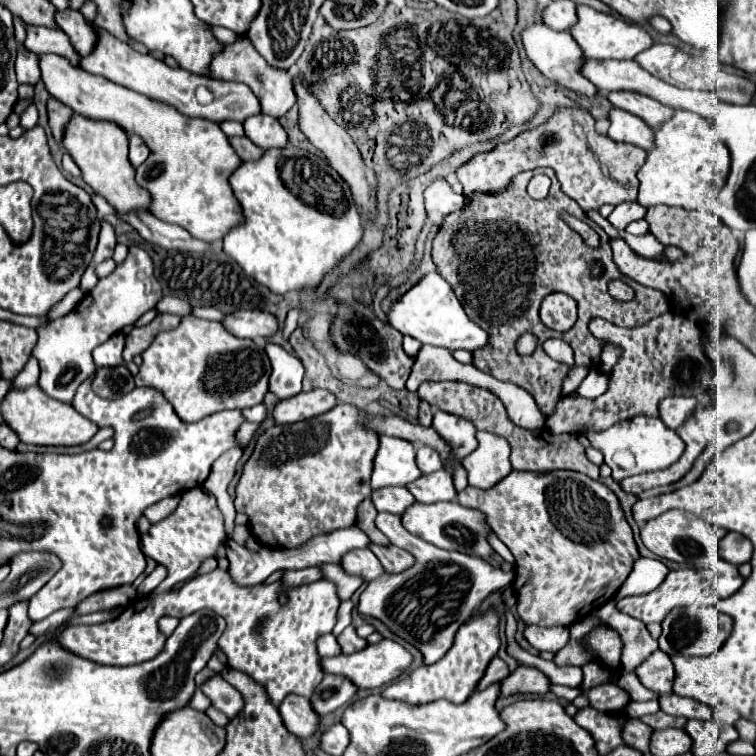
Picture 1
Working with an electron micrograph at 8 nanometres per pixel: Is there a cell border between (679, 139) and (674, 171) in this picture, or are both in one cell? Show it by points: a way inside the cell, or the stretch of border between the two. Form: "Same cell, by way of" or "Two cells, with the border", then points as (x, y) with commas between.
Same cell, by way of (675, 155)

